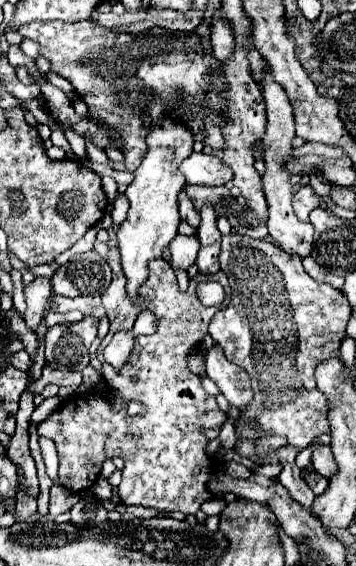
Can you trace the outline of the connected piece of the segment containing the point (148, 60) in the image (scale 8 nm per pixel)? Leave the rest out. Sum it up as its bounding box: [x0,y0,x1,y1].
[19,20,229,170]

